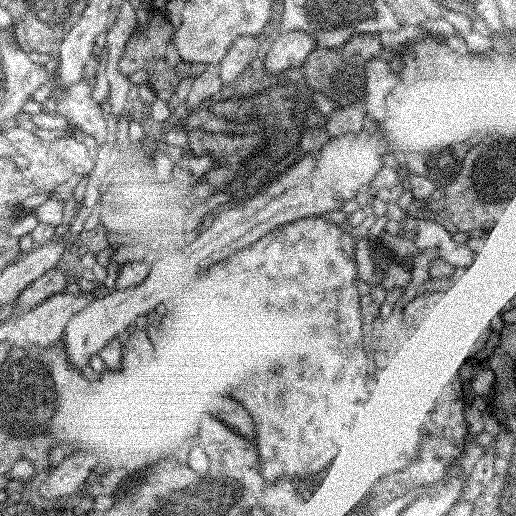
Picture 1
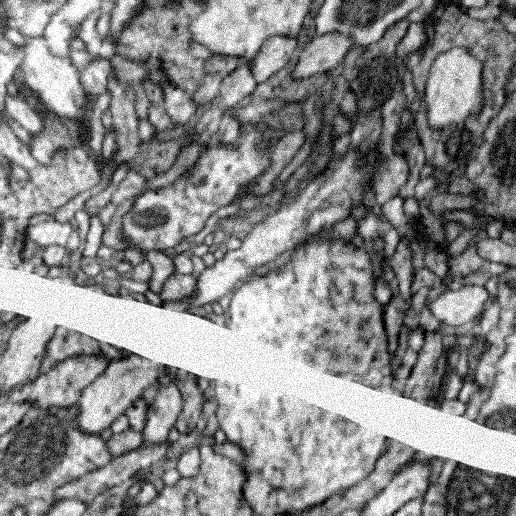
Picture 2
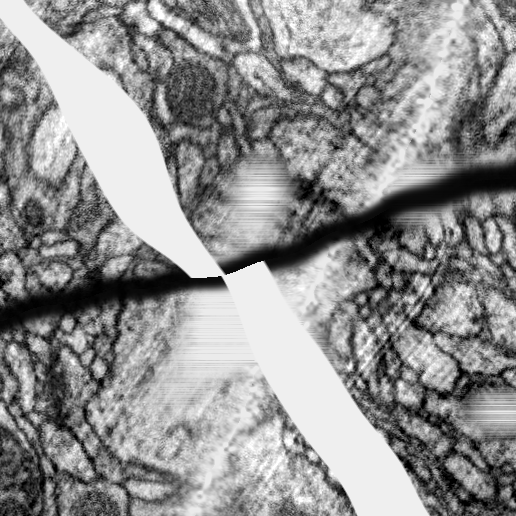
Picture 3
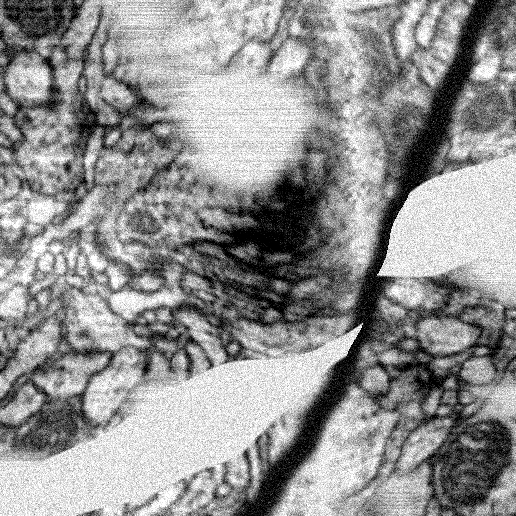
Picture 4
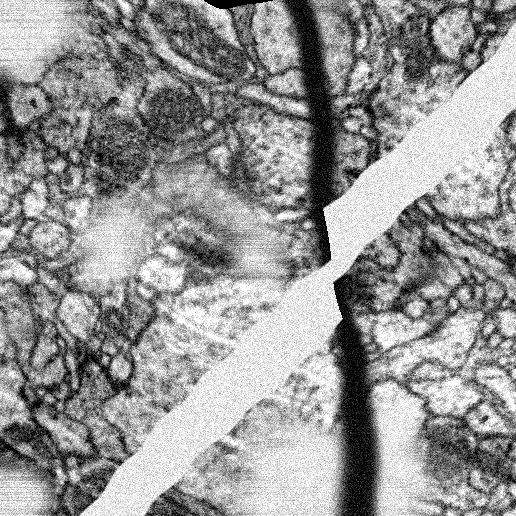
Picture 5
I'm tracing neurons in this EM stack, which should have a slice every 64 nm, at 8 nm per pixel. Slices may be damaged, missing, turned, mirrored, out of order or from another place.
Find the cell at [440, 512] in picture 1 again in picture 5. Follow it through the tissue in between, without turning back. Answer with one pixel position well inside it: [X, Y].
[72, 437]

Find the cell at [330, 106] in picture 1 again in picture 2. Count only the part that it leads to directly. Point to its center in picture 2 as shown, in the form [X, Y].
[348, 104]

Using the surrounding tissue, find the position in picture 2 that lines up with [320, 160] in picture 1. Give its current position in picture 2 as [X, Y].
[341, 160]

